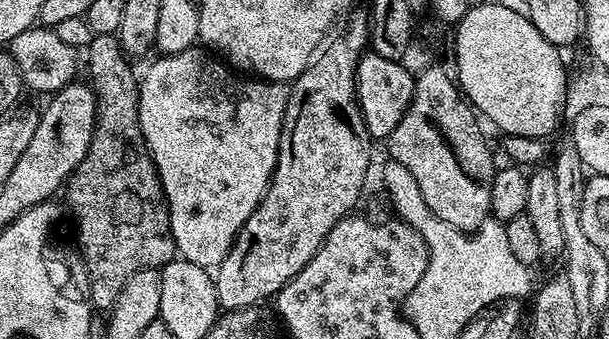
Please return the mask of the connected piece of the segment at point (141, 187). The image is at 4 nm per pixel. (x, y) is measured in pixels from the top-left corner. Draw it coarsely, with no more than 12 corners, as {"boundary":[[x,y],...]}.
{"boundary":[[112,34],[98,82],[88,156],[65,187],[90,300],[175,261],[170,213]]}

